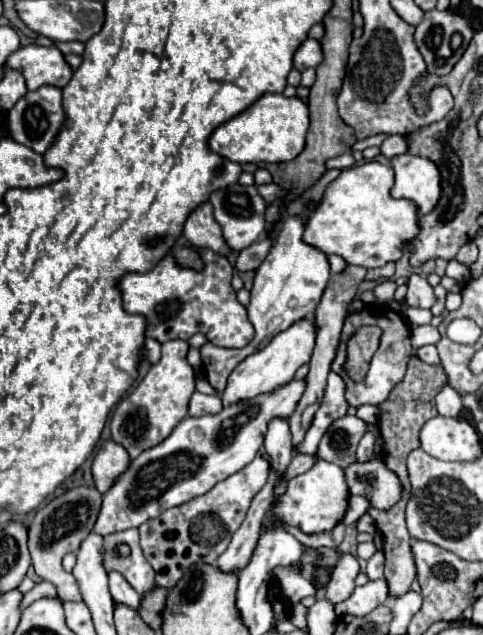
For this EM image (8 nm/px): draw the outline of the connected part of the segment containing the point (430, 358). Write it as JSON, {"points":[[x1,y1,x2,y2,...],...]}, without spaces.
{"points":[[423,346,415,352,423,362,427,364,439,364,439,354,437,354,437,348,435,346]]}

